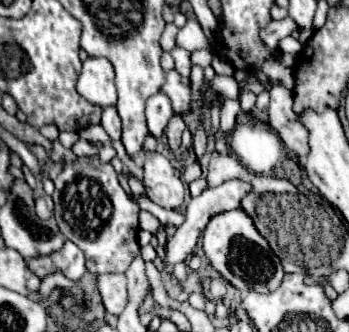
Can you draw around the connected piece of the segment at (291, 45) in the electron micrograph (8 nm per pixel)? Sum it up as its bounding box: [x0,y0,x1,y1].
[278,36,304,56]

